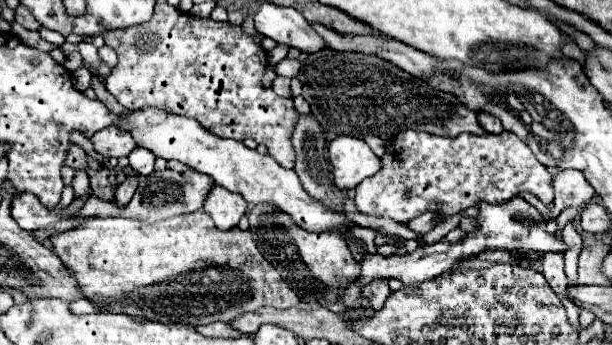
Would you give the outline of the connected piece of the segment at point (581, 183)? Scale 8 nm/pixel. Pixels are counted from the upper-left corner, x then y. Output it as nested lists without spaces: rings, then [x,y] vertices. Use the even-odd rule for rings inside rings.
[[[573,169],[557,171],[553,175],[553,189],[555,189],[555,201],[553,201],[553,209],[551,209],[553,212],[529,192],[520,193],[519,196],[531,203],[543,215],[545,221],[549,221],[552,218],[557,218],[561,209],[565,209],[569,205],[575,205],[575,207],[587,205],[595,193],[593,187],[583,177],[583,173],[573,171]]]

